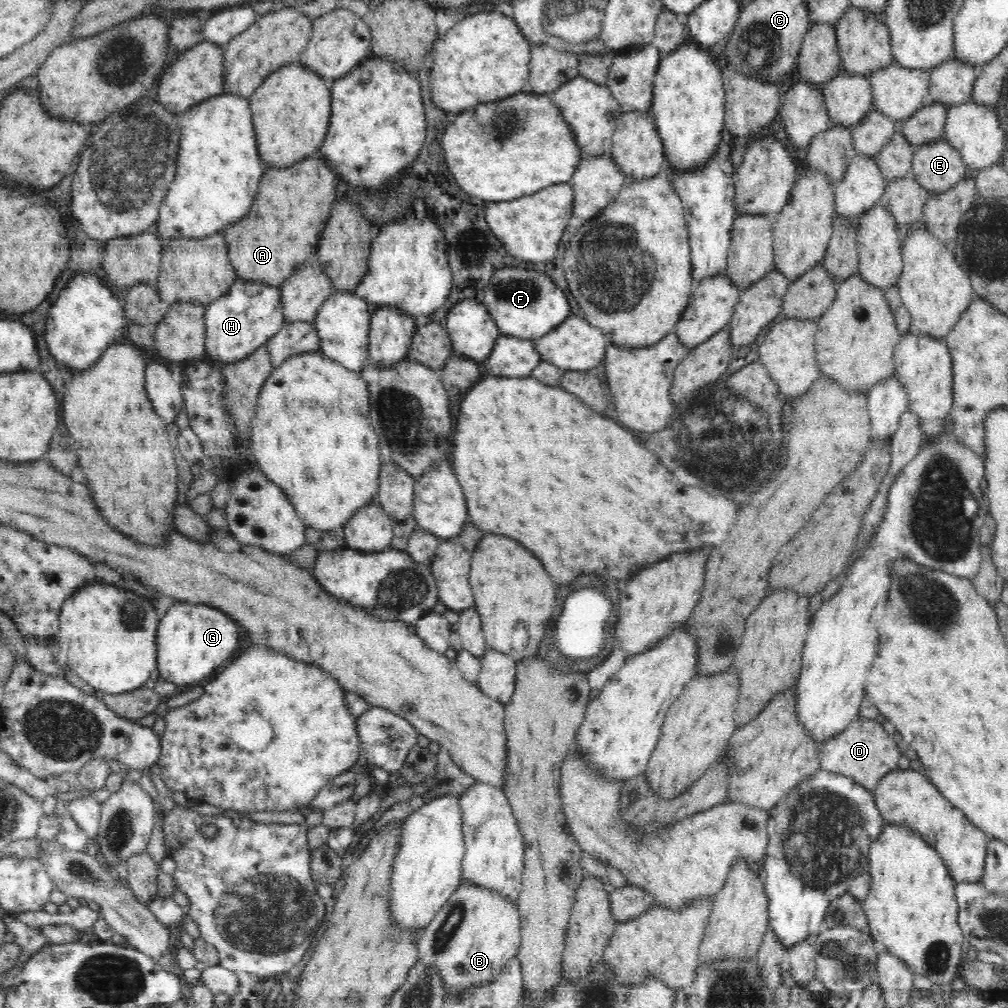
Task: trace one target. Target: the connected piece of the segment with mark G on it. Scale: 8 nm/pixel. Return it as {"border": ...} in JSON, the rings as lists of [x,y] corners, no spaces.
{"border":[[[176,604],[164,614],[160,619],[156,646],[157,646],[157,669],[159,676],[165,681],[173,682],[175,685],[180,684],[202,684],[207,676],[214,674],[216,668],[220,668],[232,652],[238,648],[238,634],[240,626],[234,624],[226,614],[222,614],[216,608],[204,606],[204,604]]]}

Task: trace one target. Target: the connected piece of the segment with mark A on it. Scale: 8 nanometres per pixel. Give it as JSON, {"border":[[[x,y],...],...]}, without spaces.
{"border":[[[308,158],[292,168],[266,168],[258,196],[240,222],[224,227],[230,263],[238,279],[279,288],[302,262],[314,260],[316,242],[336,202],[336,174],[320,158]]]}

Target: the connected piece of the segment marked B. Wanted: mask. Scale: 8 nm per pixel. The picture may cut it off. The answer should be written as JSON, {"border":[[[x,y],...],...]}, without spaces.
{"border":[[[461,884],[420,934],[417,940],[418,961],[424,963],[424,968],[438,968],[447,992],[463,991],[494,980],[502,967],[517,956],[521,940],[520,909],[517,901],[476,884]]]}

